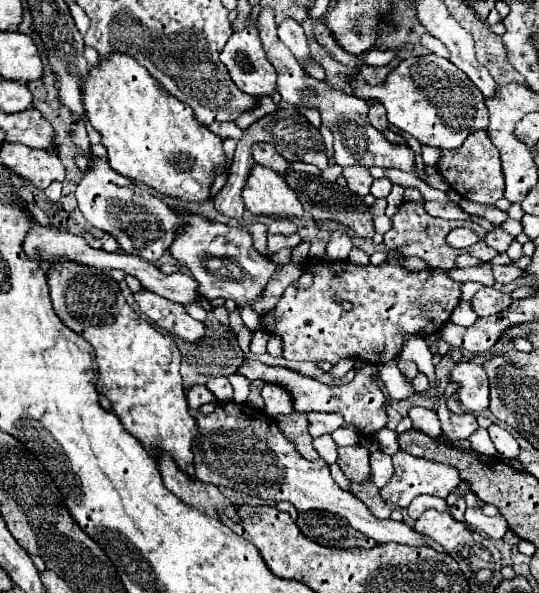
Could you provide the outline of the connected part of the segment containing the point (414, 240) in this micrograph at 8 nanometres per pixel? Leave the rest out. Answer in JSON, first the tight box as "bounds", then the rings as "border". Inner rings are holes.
{"bounds":[384,202,498,270],"border":[[[404,202],[398,212],[392,216],[392,230],[384,236],[384,244],[390,252],[394,254],[400,254],[400,256],[418,256],[422,258],[428,266],[436,266],[436,268],[444,268],[444,270],[454,270],[458,268],[456,266],[456,256],[460,254],[470,254],[470,256],[476,256],[480,258],[482,262],[490,262],[498,252],[494,248],[488,248],[484,244],[484,236],[486,236],[486,228],[482,228],[480,224],[476,222],[470,222],[470,220],[440,220],[440,218],[432,218],[430,214],[426,214],[424,206],[418,204],[418,202]],[[458,226],[468,226],[472,228],[480,240],[478,244],[474,244],[472,248],[462,248],[462,250],[456,250],[452,246],[446,244],[446,234]]]}

